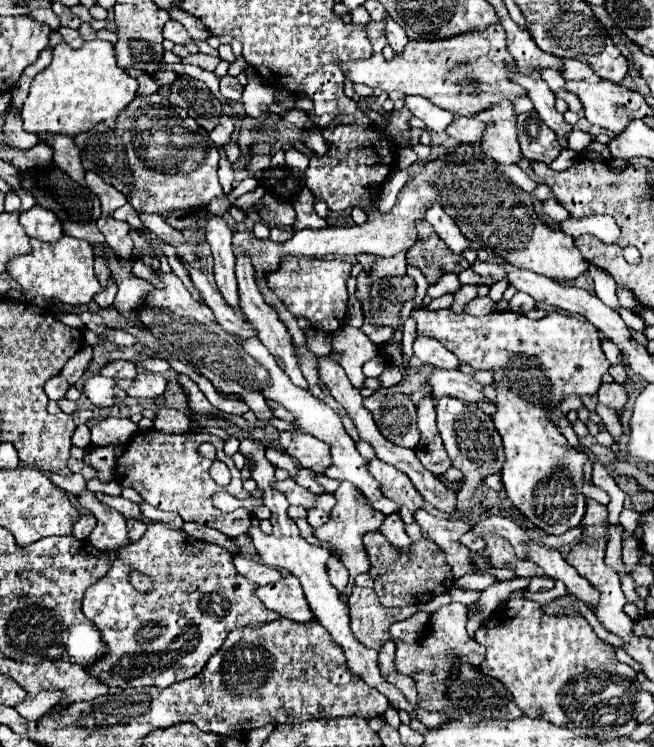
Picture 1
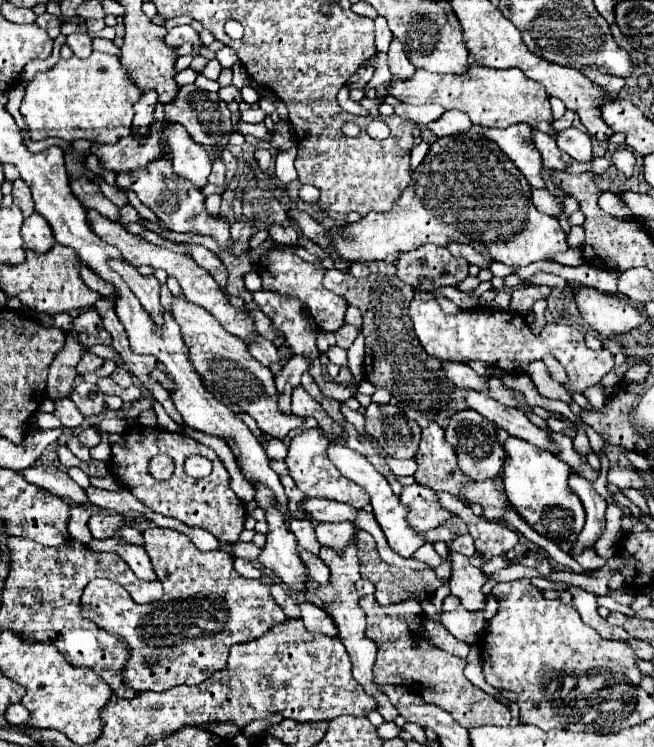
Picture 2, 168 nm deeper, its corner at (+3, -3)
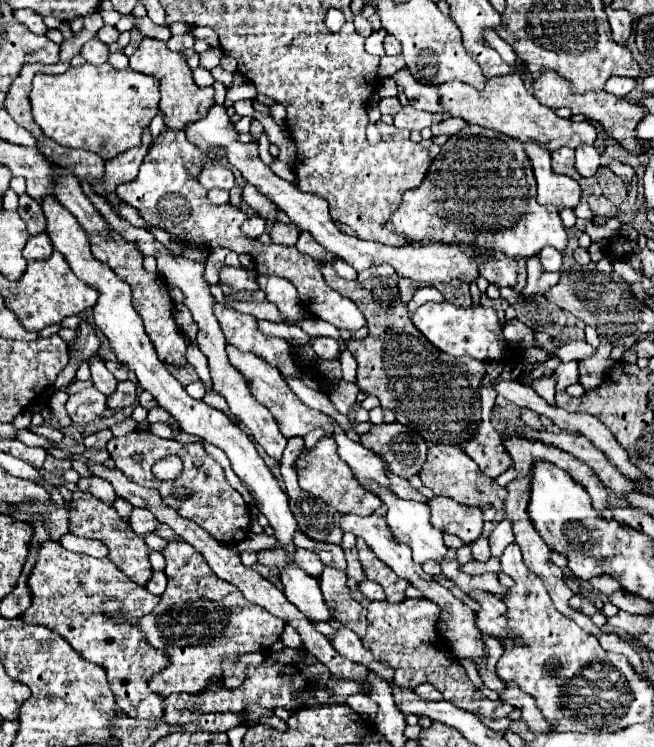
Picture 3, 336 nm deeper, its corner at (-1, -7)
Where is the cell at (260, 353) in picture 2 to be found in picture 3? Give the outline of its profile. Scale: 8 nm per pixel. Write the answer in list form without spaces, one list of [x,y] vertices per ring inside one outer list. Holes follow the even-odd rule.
[[[284,375],[284,381],[286,381],[286,385],[294,391],[294,395],[296,395],[304,405],[308,405],[310,409],[318,409],[318,411],[322,411],[324,415],[330,415],[332,419],[338,421],[338,425],[340,425],[344,431],[350,429],[348,417],[346,417],[346,415],[340,415],[340,413],[336,411],[336,407],[332,405],[332,401],[328,399],[326,393],[322,393],[322,391],[318,391],[318,389],[310,389],[300,377],[288,377],[288,375]]]

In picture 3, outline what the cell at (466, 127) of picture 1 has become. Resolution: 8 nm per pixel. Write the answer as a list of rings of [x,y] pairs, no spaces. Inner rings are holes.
[[[448,117],[448,119],[444,119],[442,123],[438,123],[438,125],[432,127],[432,135],[440,135],[440,133],[444,133],[444,135],[452,135],[452,133],[458,133],[464,125],[466,125],[464,119]]]

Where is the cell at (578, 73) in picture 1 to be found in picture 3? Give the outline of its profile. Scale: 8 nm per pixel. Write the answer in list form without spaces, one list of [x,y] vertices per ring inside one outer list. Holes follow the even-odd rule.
[[[610,77],[606,81],[606,89],[616,97],[626,97],[634,87],[636,87],[636,79],[628,79],[628,77]]]

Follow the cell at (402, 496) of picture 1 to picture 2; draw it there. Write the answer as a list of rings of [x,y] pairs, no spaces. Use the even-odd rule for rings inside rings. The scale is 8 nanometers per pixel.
[[[406,485],[402,495],[402,503],[410,507],[408,523],[416,531],[430,531],[440,525],[444,525],[448,519],[452,519],[452,513],[448,513],[444,507],[440,507],[436,491],[422,487],[422,485]]]

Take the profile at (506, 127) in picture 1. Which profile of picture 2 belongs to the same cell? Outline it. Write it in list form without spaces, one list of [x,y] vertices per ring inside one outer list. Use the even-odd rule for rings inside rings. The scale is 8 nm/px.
[[[518,123],[510,125],[508,129],[482,129],[484,135],[494,141],[512,161],[514,165],[524,173],[528,183],[536,189],[544,189],[544,165],[540,163],[540,153],[536,147],[532,147],[532,127]]]

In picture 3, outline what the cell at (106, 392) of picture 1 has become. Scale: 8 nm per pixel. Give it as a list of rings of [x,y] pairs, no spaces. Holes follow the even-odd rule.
[[[88,387],[80,393],[70,395],[66,403],[66,411],[76,425],[86,425],[94,419],[114,415],[114,409],[108,407],[106,397],[100,391],[96,391],[96,387]]]

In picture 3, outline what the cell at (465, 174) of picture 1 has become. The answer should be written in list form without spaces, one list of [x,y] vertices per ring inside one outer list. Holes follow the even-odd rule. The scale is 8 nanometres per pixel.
[[[468,125],[448,137],[442,151],[432,159],[424,181],[416,189],[408,189],[404,193],[404,201],[392,213],[390,223],[394,233],[402,235],[408,243],[464,243],[486,251],[496,251],[496,255],[516,261],[526,261],[548,245],[558,251],[564,251],[568,245],[568,235],[558,217],[558,209],[552,205],[540,207],[536,203],[536,181],[532,175],[532,165],[524,155],[524,145],[518,139],[478,125]]]

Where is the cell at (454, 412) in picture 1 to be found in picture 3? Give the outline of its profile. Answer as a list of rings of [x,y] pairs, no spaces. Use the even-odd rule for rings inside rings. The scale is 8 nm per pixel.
[[[480,421],[476,435],[460,447],[470,459],[478,463],[480,471],[490,479],[496,479],[512,465],[512,459],[504,447],[504,439],[494,431],[490,421]]]

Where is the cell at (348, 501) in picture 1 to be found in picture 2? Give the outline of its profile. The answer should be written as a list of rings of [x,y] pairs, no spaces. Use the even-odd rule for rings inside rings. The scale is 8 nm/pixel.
[[[354,543],[344,551],[344,555],[338,555],[336,551],[332,549],[326,549],[322,547],[320,549],[320,559],[330,567],[330,575],[332,575],[332,581],[328,583],[328,587],[318,587],[316,595],[320,595],[320,599],[324,599],[324,603],[328,603],[328,613],[330,617],[334,619],[334,623],[338,625],[340,629],[340,635],[338,639],[344,643],[348,655],[350,655],[350,661],[352,661],[352,675],[354,679],[364,687],[364,691],[374,697],[378,701],[378,711],[380,715],[384,717],[384,721],[394,721],[398,717],[398,711],[396,707],[390,705],[390,701],[386,699],[386,695],[382,693],[380,685],[374,683],[374,673],[372,673],[372,667],[374,667],[374,661],[376,661],[376,643],[370,641],[364,631],[366,631],[366,615],[364,611],[358,607],[358,593],[354,589],[354,583],[360,579],[360,565],[358,565],[358,557],[356,557],[356,547]]]

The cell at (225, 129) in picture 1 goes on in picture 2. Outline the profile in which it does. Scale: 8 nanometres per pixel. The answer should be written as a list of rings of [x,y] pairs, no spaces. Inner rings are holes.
[[[216,157],[214,163],[212,163],[212,173],[208,177],[208,183],[214,185],[224,185],[226,183],[226,167],[224,167],[220,157]]]

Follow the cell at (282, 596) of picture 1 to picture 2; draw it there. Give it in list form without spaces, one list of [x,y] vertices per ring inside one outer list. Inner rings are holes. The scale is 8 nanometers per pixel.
[[[298,603],[298,605],[300,605],[300,611],[302,611],[302,621],[304,621],[308,631],[324,633],[328,637],[338,635],[336,623],[332,621],[332,617],[324,609],[320,609],[320,607],[312,605],[312,603]]]

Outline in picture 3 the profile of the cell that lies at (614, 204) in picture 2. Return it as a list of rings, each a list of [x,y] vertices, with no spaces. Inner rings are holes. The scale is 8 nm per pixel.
[[[560,147],[552,153],[552,171],[560,175],[568,175],[572,179],[580,179],[580,173],[574,167],[574,149]]]

